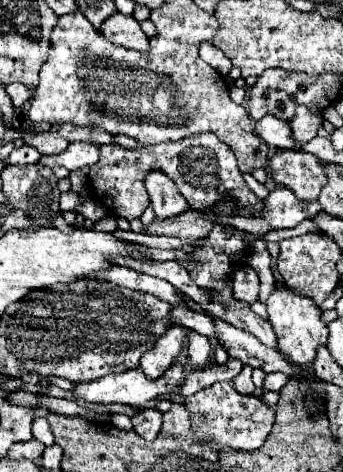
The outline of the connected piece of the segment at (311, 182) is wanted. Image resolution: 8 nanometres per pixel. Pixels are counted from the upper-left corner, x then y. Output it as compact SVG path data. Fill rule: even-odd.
M279 149L269 159L269 175L277 185L283 185L295 193L297 199L317 201L319 191L327 183L323 163L305 151Z

